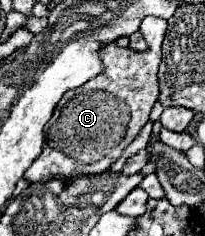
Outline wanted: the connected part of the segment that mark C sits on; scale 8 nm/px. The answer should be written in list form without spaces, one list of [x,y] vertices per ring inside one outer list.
[[[147,16],[140,25],[148,49],[139,53],[109,43],[101,49],[105,71],[89,79],[79,89],[67,91],[53,111],[53,119],[45,125],[45,147],[33,165],[25,171],[29,183],[49,179],[75,179],[77,175],[99,175],[115,163],[125,147],[139,135],[157,101],[157,67],[161,63],[161,43],[167,21]]]

